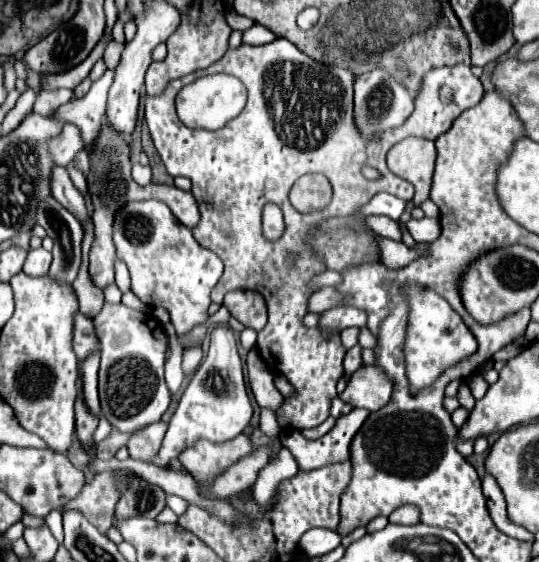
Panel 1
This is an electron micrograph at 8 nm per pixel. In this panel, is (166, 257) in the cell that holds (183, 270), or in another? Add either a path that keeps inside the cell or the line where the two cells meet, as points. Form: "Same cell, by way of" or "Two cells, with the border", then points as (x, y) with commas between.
Same cell, by way of (175, 264)

